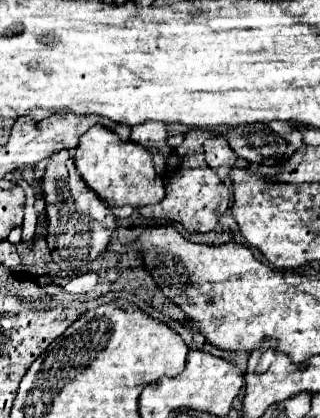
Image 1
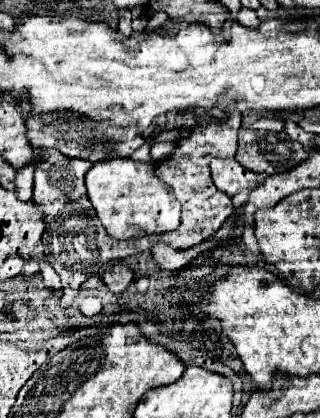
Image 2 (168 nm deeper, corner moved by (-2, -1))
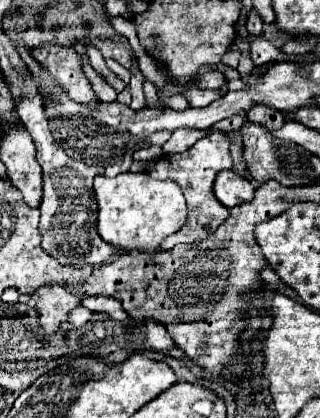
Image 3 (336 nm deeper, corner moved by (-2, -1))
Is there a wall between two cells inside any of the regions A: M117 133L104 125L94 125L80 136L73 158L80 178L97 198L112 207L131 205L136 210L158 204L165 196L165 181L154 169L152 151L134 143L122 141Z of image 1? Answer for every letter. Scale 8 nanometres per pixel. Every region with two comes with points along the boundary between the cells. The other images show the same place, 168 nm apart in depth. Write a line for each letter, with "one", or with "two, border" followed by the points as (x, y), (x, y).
A: one

